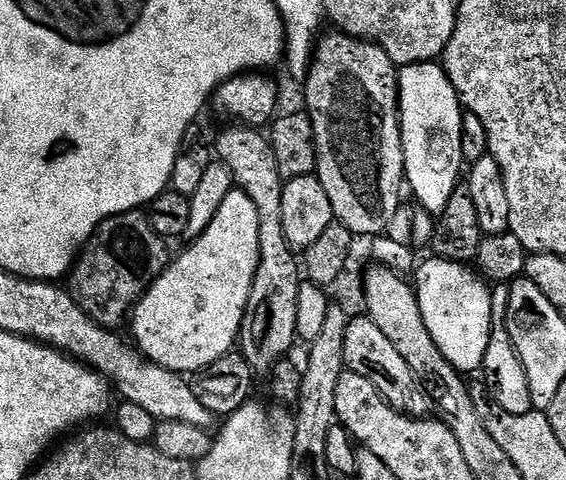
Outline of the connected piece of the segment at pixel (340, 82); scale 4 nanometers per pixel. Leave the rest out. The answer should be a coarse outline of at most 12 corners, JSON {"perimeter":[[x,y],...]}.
{"perimeter":[[323,33],[306,73],[336,221],[382,236],[404,194],[399,67]]}

